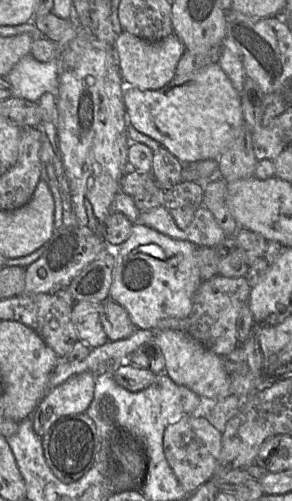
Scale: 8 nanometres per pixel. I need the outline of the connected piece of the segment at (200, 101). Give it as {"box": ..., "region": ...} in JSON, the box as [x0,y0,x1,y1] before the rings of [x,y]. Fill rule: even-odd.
{"box":[123,63,244,163],"region":[[[218,63],[174,78],[159,90],[125,86],[123,101],[136,130],[167,148],[182,163],[218,160],[244,125],[241,95]]]}

